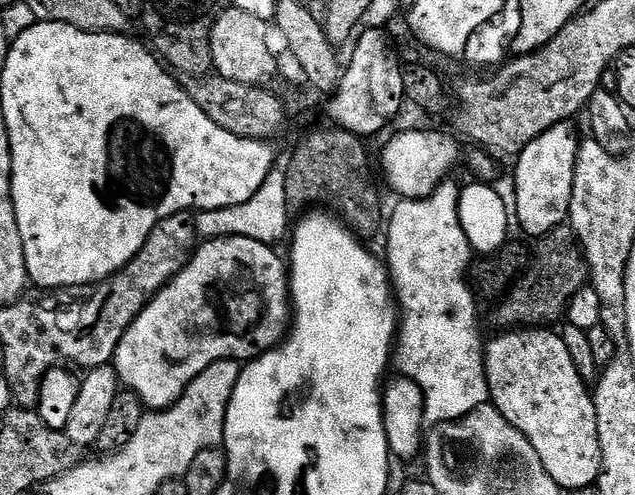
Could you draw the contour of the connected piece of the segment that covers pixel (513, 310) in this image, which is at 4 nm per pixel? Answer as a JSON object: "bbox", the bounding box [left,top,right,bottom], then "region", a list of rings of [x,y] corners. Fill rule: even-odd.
{"bbox":[497,225,590,329],"region":[[[571,225],[557,227],[550,235],[540,236],[538,247],[535,247],[535,254],[531,259],[531,266],[528,272],[517,280],[517,286],[505,296],[501,307],[497,311],[497,319],[505,329],[541,329],[546,325],[557,325],[566,318],[569,310],[569,303],[580,290],[590,282],[589,262],[585,259],[585,249],[581,245],[581,238],[577,230]]]}

